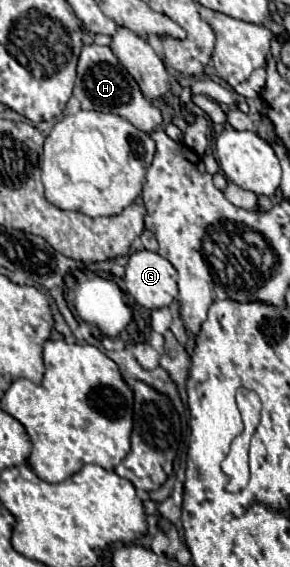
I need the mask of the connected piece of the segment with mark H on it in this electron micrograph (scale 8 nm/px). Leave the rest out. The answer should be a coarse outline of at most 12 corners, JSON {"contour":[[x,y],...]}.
{"contour":[[108,46],[82,48],[74,96],[142,132],[162,122]]}

